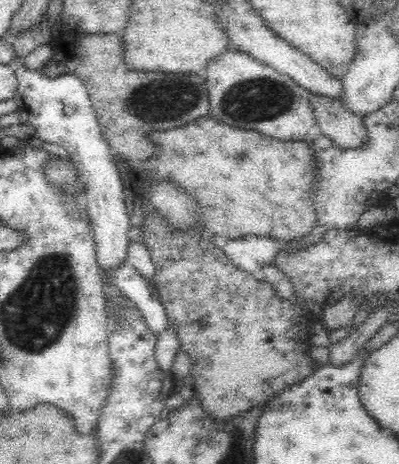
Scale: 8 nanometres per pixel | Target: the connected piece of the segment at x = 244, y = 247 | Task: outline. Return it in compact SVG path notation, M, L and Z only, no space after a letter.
M254 235L222 240L220 244L224 254L232 264L253 275L258 274L262 267L272 265L276 252L284 246L279 239L262 238Z

